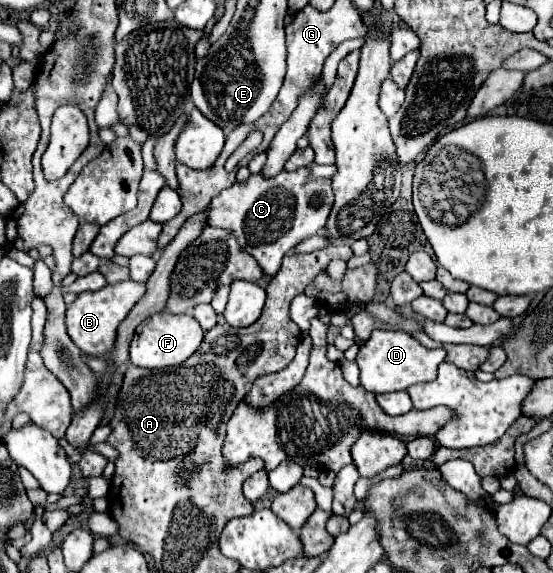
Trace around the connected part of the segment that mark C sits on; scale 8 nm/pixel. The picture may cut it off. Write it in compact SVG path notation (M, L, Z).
M308 168L294 172L282 170L270 180L262 178L260 174L250 174L246 182L236 182L210 202L208 224L230 228L236 234L238 244L258 260L264 274L274 276L288 250L324 228L334 204L330 180L322 178L308 182L306 176Z

